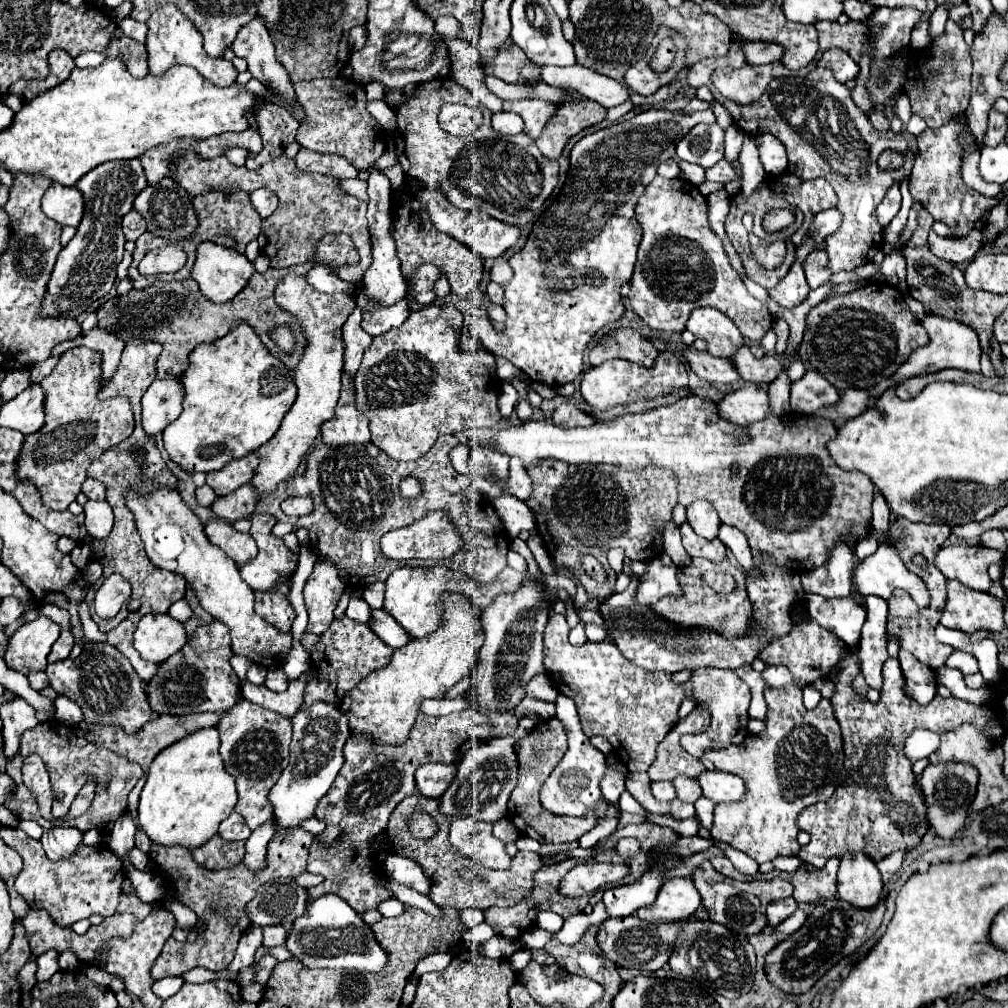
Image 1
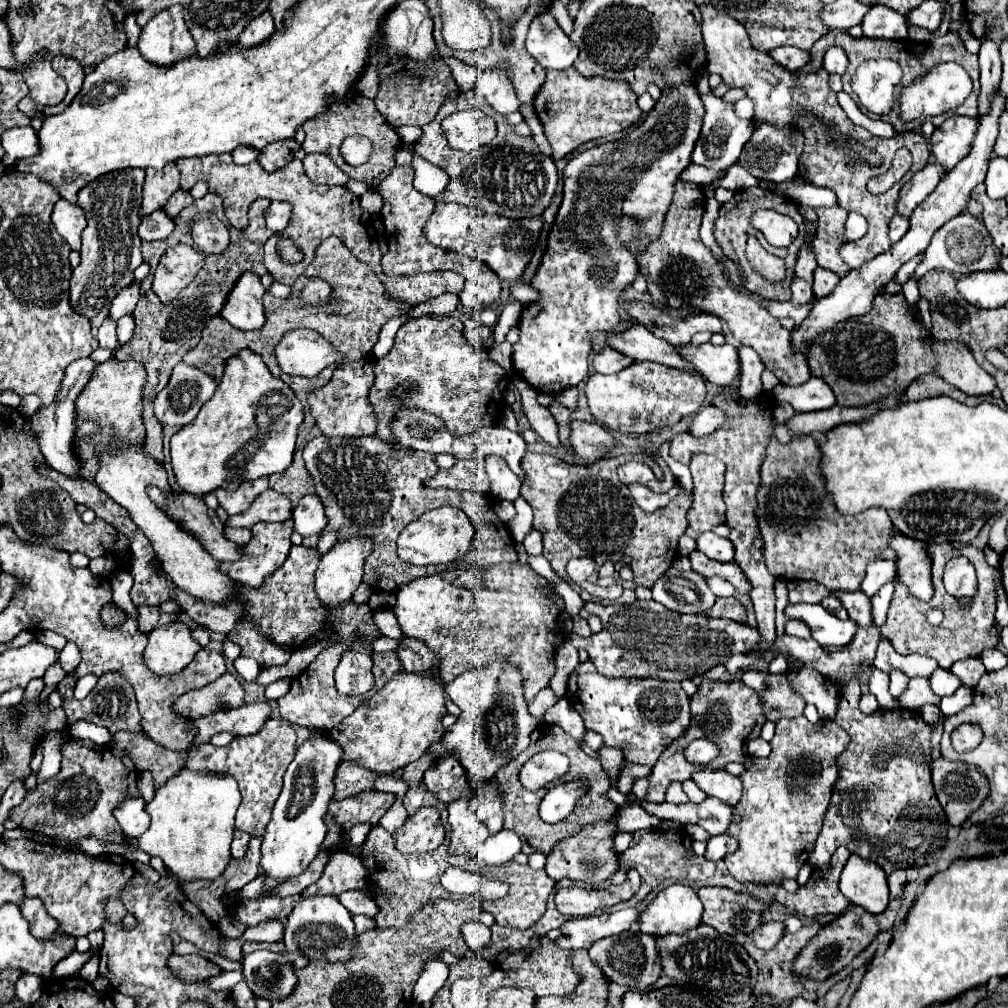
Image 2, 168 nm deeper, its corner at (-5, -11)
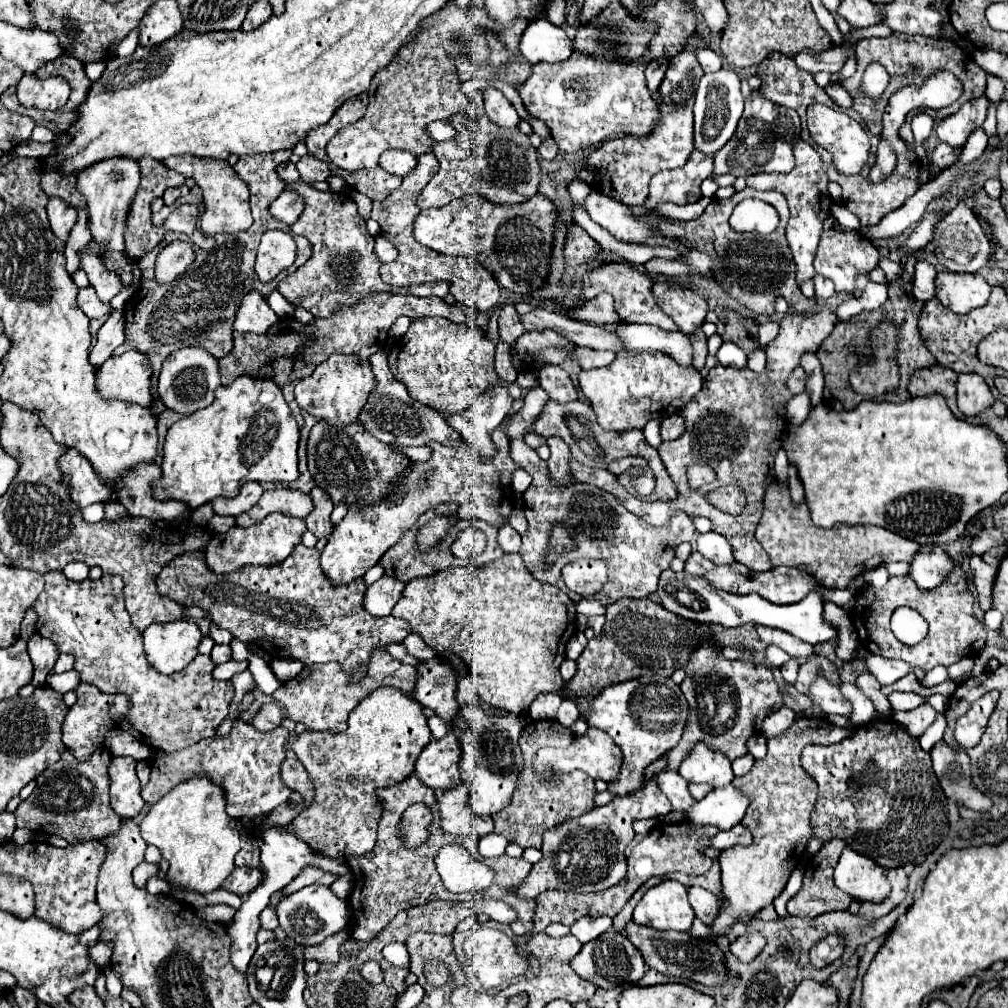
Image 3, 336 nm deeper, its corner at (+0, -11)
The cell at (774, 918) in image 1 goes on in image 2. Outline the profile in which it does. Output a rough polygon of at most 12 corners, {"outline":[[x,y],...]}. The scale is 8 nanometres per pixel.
{"outline":[[764,922],[754,944],[770,950],[784,934],[784,922]]}

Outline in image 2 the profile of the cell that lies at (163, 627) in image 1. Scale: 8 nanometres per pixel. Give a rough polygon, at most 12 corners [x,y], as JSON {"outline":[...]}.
{"outline":[[176,620],[148,634],[144,662],[178,674],[202,646]]}

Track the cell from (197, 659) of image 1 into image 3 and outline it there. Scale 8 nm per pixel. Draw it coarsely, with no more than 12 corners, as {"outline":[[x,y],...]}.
{"outline":[[229,660],[215,666],[212,674],[217,680],[229,680],[247,670],[249,660]]}

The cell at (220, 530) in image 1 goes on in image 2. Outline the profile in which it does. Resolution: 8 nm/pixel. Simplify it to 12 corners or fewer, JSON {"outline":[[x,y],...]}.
{"outline":[[148,496],[166,508],[220,562],[236,562],[244,546],[224,536],[224,524],[202,498]]}

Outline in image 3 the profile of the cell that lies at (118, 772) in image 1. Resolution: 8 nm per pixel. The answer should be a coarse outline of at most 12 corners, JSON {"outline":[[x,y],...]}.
{"outline":[[107,748],[65,750],[17,826],[69,844],[115,834]]}

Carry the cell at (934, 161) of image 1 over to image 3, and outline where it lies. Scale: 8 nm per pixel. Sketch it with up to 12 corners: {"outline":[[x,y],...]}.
{"outline":[[987,96],[975,98],[937,124],[939,140],[961,148],[985,122]]}

